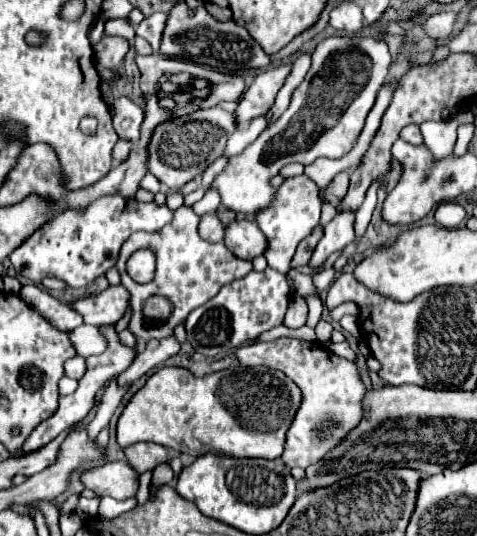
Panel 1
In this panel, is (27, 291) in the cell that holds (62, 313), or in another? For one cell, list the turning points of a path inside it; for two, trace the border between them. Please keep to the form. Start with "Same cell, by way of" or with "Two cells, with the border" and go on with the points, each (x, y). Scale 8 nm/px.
Same cell, by way of (46, 301)

